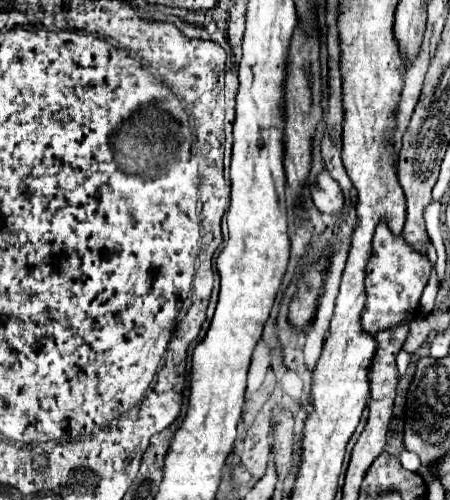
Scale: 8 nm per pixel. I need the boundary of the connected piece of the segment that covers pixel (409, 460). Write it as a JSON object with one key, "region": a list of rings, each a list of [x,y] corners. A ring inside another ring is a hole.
{"region":[[[403,450],[403,454],[399,456],[399,460],[401,460],[401,464],[403,464],[407,470],[411,470],[411,472],[419,472],[421,460],[419,460],[417,454],[413,454],[413,452],[409,452],[409,450]]]}

